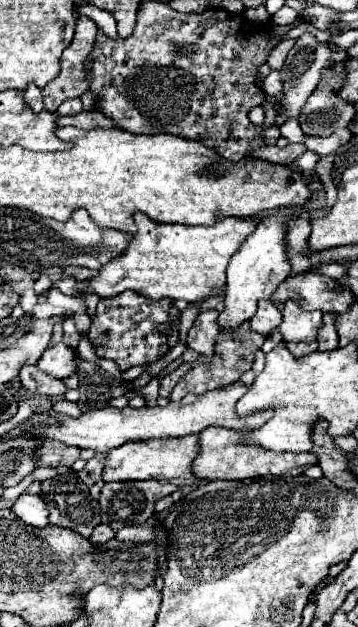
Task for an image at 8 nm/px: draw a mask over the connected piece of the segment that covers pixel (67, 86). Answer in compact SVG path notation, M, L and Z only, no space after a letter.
M80 16L76 22L74 40L62 54L60 76L42 90L46 110L56 110L64 100L82 96L88 90L90 82L84 62L88 60L88 54L94 48L96 34L98 34L96 24L88 16Z

